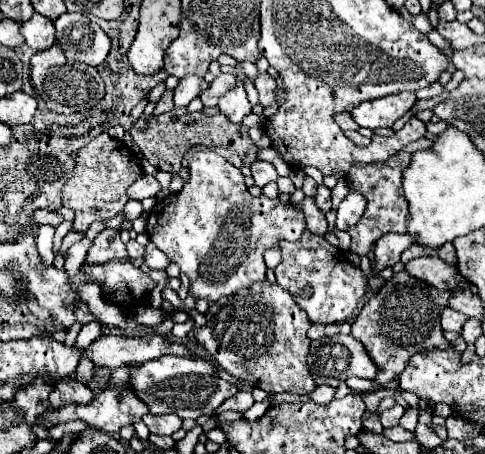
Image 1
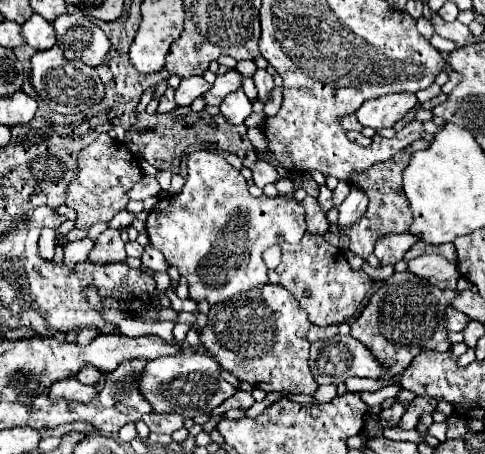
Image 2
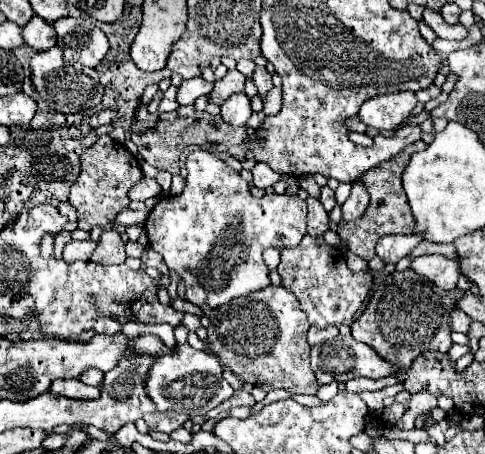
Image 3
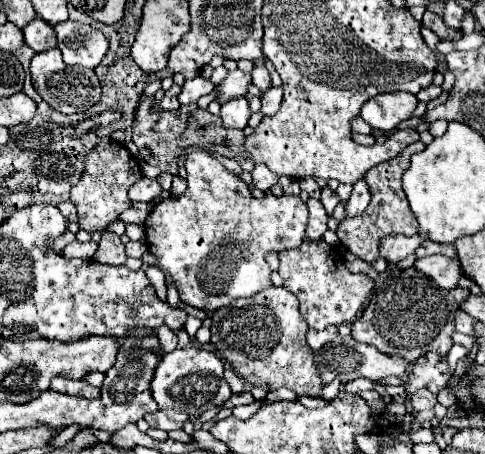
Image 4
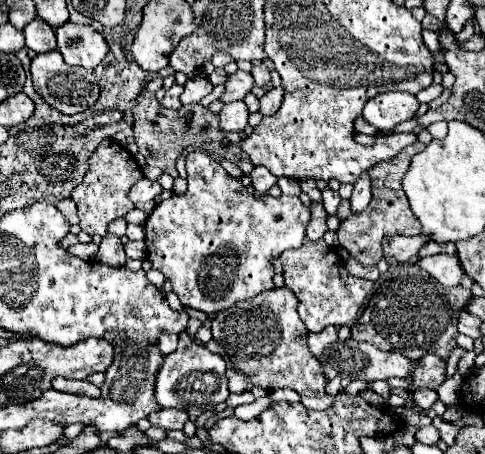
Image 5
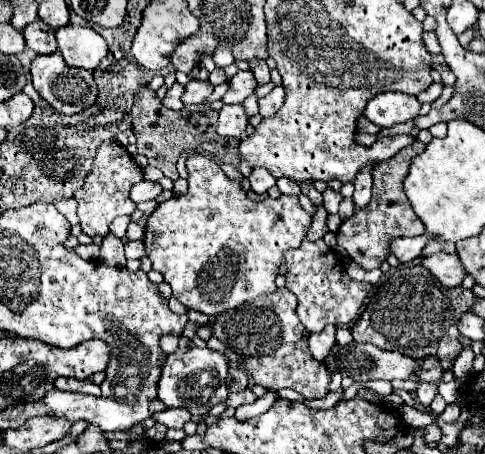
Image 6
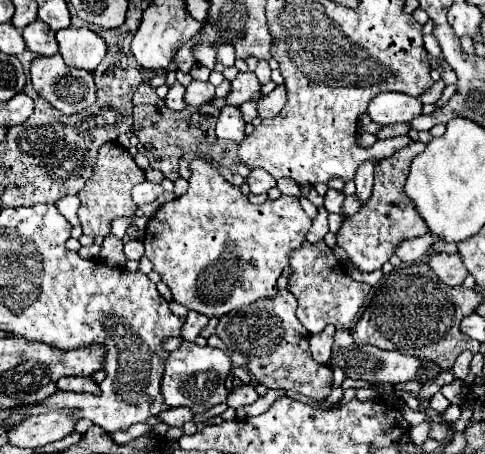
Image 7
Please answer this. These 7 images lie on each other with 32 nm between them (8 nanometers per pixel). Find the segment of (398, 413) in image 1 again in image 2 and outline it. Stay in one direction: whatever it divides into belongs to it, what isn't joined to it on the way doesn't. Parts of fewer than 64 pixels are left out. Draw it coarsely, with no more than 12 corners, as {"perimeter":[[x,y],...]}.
{"perimeter":[[394,402],[392,408],[380,412],[380,424],[384,428],[398,426],[404,410]]}

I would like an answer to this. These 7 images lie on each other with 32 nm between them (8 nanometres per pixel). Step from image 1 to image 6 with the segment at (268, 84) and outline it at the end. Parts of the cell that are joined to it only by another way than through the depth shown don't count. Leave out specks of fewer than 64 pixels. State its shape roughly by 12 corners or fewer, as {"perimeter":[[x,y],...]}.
{"perimeter":[[264,60],[252,70],[258,86],[270,82],[270,68]]}

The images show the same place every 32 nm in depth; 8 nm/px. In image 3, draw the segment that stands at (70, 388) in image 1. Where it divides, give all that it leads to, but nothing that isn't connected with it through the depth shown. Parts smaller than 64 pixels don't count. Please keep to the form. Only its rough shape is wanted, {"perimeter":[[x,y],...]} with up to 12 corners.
{"perimeter":[[54,380],[50,394],[92,400],[96,386],[80,380]]}

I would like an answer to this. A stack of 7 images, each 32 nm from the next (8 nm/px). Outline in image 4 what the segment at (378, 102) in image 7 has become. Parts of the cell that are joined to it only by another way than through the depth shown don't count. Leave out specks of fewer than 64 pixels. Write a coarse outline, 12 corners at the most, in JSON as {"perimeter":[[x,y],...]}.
{"perimeter":[[410,92],[368,100],[360,116],[390,132],[410,118],[418,100]]}

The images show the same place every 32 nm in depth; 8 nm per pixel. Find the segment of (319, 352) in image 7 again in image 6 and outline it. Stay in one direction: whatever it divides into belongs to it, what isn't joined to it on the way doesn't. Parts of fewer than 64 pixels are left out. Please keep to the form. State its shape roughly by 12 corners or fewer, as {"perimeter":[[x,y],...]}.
{"perimeter":[[332,324],[310,334],[308,346],[316,360],[324,360],[336,342]]}

